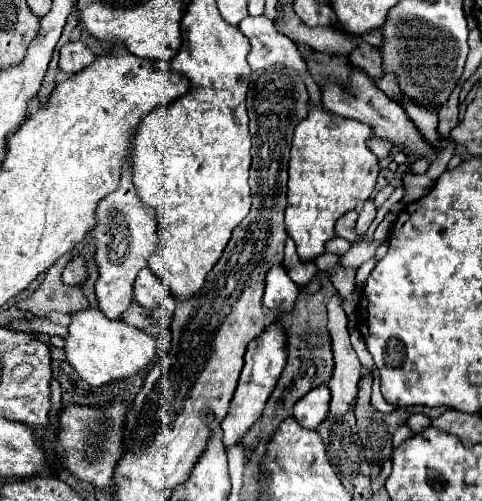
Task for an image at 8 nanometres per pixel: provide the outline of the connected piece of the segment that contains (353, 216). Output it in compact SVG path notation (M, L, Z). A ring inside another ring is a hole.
M349 211L349 213L345 213L339 221L337 221L337 225L335 225L335 233L337 233L337 237L345 237L347 241L357 241L357 233L355 233L355 223L357 223L357 211Z

